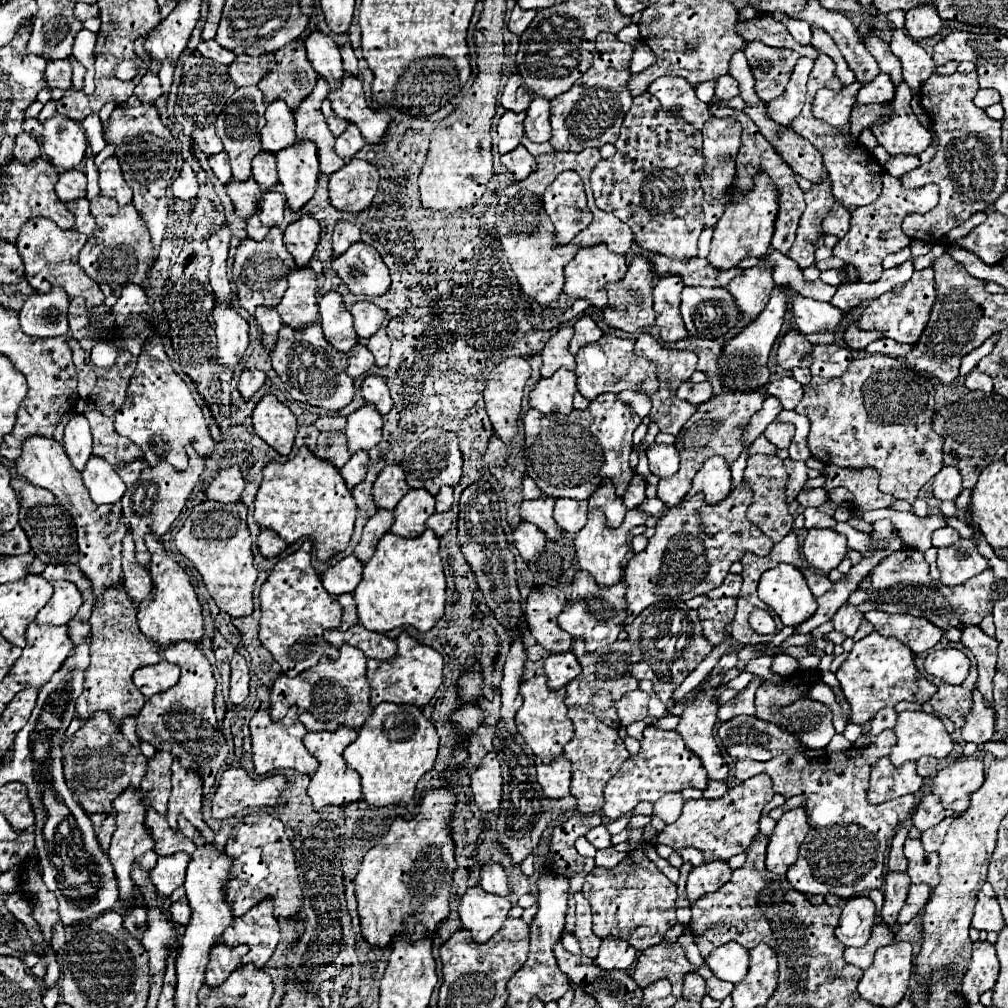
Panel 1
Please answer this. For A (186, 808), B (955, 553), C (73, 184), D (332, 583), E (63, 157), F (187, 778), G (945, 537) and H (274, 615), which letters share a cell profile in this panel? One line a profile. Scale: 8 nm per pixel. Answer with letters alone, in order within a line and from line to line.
A F
B
C
D
E
G
H

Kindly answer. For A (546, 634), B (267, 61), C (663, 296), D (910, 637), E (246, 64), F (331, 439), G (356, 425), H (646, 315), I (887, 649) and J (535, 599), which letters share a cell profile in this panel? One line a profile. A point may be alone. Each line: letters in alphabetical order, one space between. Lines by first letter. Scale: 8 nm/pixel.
A J
B E
C
D
F
G
H
I

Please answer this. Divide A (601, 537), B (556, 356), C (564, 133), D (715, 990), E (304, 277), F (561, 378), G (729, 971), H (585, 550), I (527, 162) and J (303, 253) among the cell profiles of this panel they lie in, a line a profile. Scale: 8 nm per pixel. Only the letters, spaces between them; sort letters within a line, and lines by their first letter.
A H
B
C
D
E
F
G
I
J

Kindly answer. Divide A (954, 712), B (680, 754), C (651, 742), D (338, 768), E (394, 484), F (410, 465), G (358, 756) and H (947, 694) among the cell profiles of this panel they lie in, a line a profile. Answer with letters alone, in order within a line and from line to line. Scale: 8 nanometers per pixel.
A H
B C
D
E
F
G

